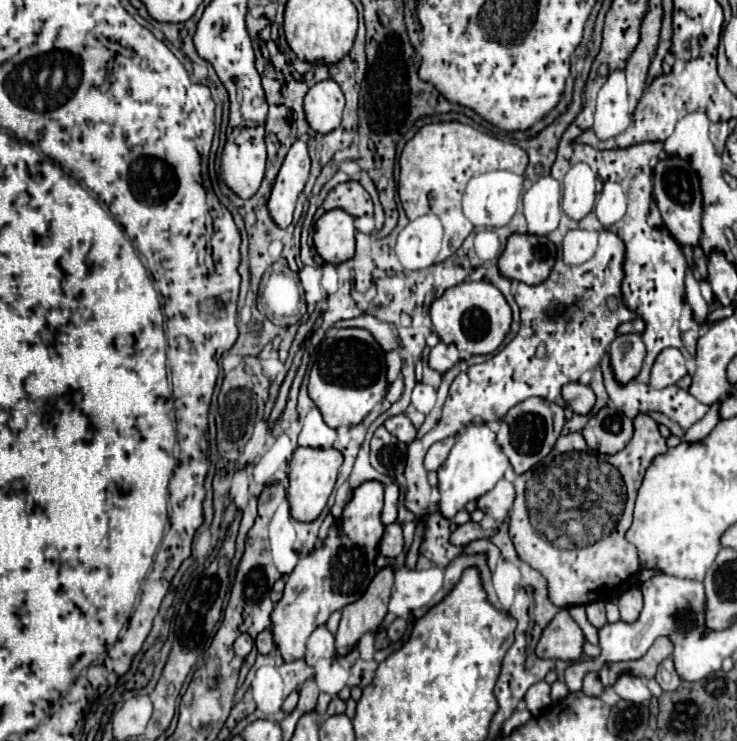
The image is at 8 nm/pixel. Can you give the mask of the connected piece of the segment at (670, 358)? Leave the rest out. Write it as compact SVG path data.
M666 348L658 354L654 366L652 366L652 376L650 376L650 386L652 388L666 388L676 384L682 376L686 376L686 366L684 366L684 356L676 348Z

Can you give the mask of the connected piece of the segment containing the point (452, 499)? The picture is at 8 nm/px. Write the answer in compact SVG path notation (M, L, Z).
M468 424L456 436L456 444L452 446L446 462L438 468L438 488L442 496L440 514L444 518L454 518L454 514L470 500L478 500L484 492L492 490L508 466L508 458L504 456L500 444L496 444L496 434L486 424Z

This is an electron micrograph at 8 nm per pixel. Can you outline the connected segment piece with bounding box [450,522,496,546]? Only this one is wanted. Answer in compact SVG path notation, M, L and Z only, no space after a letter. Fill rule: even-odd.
M466 522L466 524L458 526L458 528L452 532L450 540L452 540L454 546L466 546L466 544L472 542L472 540L478 540L478 538L484 538L484 536L492 536L494 532L496 532L496 530L490 530L490 532L482 530L476 522Z

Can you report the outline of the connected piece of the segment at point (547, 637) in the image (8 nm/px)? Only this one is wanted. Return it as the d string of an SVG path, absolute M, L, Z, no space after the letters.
M560 610L544 630L536 646L536 656L564 662L578 662L584 652L582 650L584 642L586 638L580 626L570 618L568 610Z

